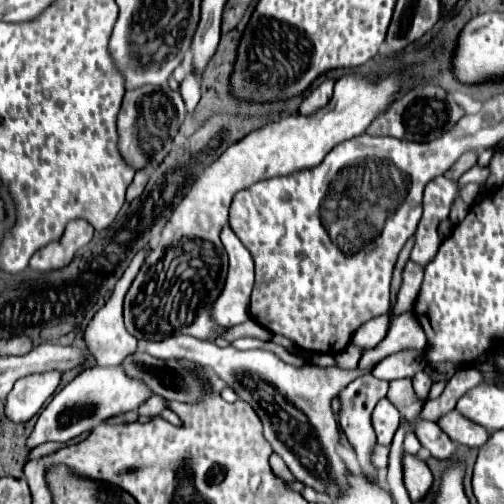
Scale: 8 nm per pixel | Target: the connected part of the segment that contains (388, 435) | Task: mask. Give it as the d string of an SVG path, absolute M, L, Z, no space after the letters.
M388 398L380 400L380 404L376 404L376 408L374 408L372 424L374 424L376 436L378 436L378 444L390 446L390 442L394 438L394 432L400 426L400 412L398 412L398 408L394 408L394 404Z

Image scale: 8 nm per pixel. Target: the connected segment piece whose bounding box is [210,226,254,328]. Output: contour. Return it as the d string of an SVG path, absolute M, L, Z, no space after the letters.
M230 226L222 228L220 238L228 252L230 268L228 268L224 288L210 308L210 318L218 326L228 328L248 320L248 304L250 304L250 292L254 284L254 262L250 252L238 240L238 236L232 232Z

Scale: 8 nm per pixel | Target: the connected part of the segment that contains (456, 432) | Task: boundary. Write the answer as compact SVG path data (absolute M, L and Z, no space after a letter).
M456 410L442 416L438 424L448 436L452 436L454 442L464 444L468 448L482 448L490 438L490 432L486 428L482 428L480 424L474 424L472 420L466 420L464 416L458 416Z

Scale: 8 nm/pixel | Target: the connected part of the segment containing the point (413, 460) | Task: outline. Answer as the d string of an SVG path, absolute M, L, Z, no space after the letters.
M404 454L404 484L412 502L420 502L432 490L434 476L422 460L418 460L416 456Z

